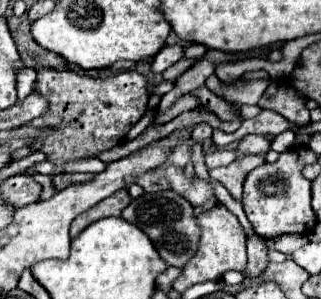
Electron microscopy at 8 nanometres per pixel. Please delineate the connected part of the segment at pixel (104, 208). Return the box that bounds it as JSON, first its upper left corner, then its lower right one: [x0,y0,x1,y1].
[70,189,130,237]

